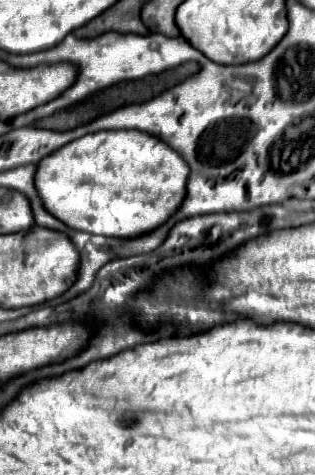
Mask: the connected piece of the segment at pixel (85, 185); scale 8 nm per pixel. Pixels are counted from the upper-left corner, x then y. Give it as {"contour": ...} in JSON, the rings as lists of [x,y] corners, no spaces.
{"contour":[[[141,130],[87,134],[39,162],[35,186],[45,208],[63,224],[113,238],[135,238],[165,224],[187,194],[189,166],[163,140]]]}

